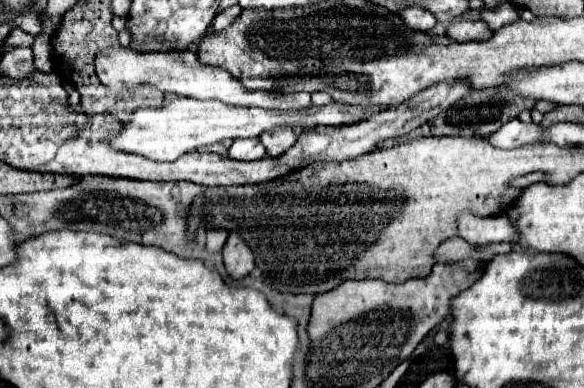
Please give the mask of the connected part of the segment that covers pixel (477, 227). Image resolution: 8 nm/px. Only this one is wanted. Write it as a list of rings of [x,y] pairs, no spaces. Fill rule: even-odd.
[[[461,212],[457,216],[457,236],[471,244],[485,246],[493,242],[511,242],[515,232],[505,214],[483,218],[471,212]]]

